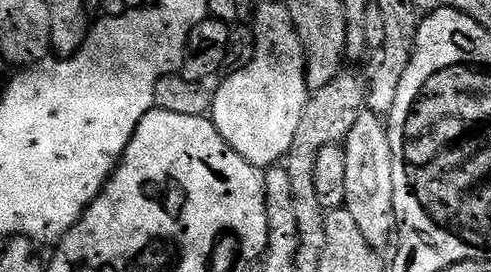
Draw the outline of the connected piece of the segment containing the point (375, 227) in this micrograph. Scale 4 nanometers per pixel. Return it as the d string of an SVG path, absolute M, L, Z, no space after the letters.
M364 112L357 120L357 124L353 124L353 128L347 133L342 148L345 152L345 200L343 205L349 212L349 216L357 220L357 228L361 228L361 236L365 236L365 240L374 250L382 251L383 246L392 245L393 235L397 230L393 208L393 148L389 144L384 119L374 112Z

